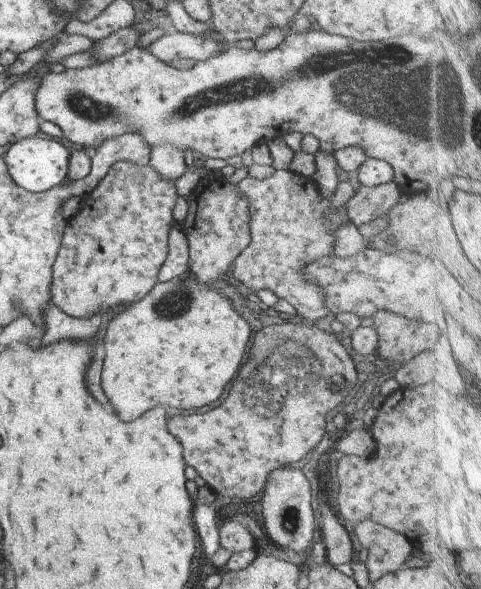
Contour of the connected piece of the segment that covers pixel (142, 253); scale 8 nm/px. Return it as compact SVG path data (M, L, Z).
M116 161L110 167L107 175L92 189L90 193L83 195L80 202L79 212L71 219L67 220L64 228L64 236L62 237L61 247L58 251L55 263L53 264L53 273L50 287L50 298L52 302L58 306L65 314L75 317L84 318L93 312L112 311L121 306L127 306L130 303L144 299L144 297L156 286L158 282L157 276L161 266L165 263L169 253L169 234L173 224L173 209L177 201L178 194L176 192L173 181L163 179L156 170L147 165L140 165L130 161Z

